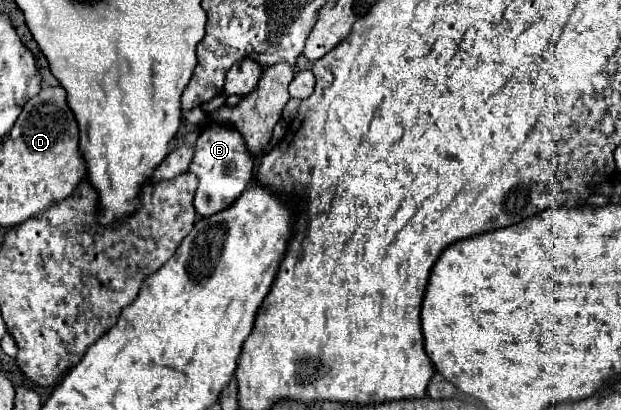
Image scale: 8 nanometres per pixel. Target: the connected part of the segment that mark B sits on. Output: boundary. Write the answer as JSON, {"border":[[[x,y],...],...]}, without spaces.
{"border":[[[211,123],[201,131],[195,143],[195,155],[189,171],[199,179],[199,187],[195,193],[195,209],[201,217],[211,217],[237,201],[237,197],[247,189],[253,173],[253,157],[245,147],[241,135],[225,125]]]}

